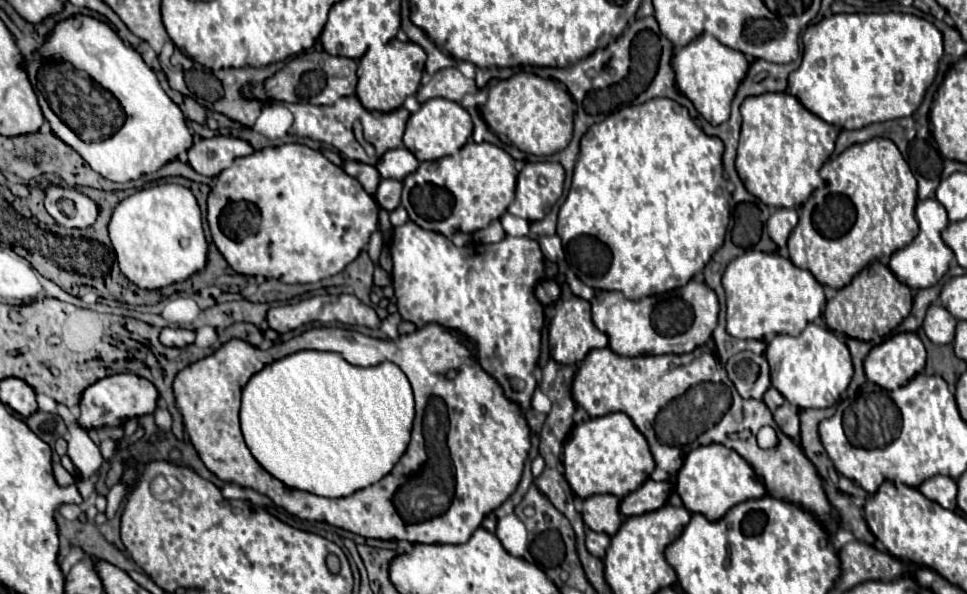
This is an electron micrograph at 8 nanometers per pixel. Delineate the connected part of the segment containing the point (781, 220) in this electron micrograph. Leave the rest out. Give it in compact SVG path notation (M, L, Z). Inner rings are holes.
M774 209L766 227L768 227L768 235L770 239L778 245L778 253L786 255L786 241L790 231L794 229L794 225L798 223L798 213L796 209Z

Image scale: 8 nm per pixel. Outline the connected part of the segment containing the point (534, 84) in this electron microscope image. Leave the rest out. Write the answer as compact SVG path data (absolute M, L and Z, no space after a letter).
M520 71L488 87L488 101L482 109L482 117L496 135L508 137L520 151L552 155L562 151L572 139L570 117L574 117L574 101L568 91L556 87L554 80Z

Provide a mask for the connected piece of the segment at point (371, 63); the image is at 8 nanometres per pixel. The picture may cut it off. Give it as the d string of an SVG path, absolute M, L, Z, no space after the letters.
M392 39L382 47L368 49L358 65L356 95L358 95L360 103L368 111L394 111L394 109L398 109L408 95L416 93L416 89L420 85L420 77L424 73L424 63L426 63L424 49L416 43L410 43L410 41L402 43L398 39Z

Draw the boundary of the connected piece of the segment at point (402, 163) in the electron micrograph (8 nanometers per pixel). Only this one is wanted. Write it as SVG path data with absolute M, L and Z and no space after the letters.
M404 147L400 149L390 149L386 151L378 163L376 163L376 169L380 173L380 177L392 177L392 179L398 179L402 181L406 175L410 175L416 167L420 165L420 161Z

